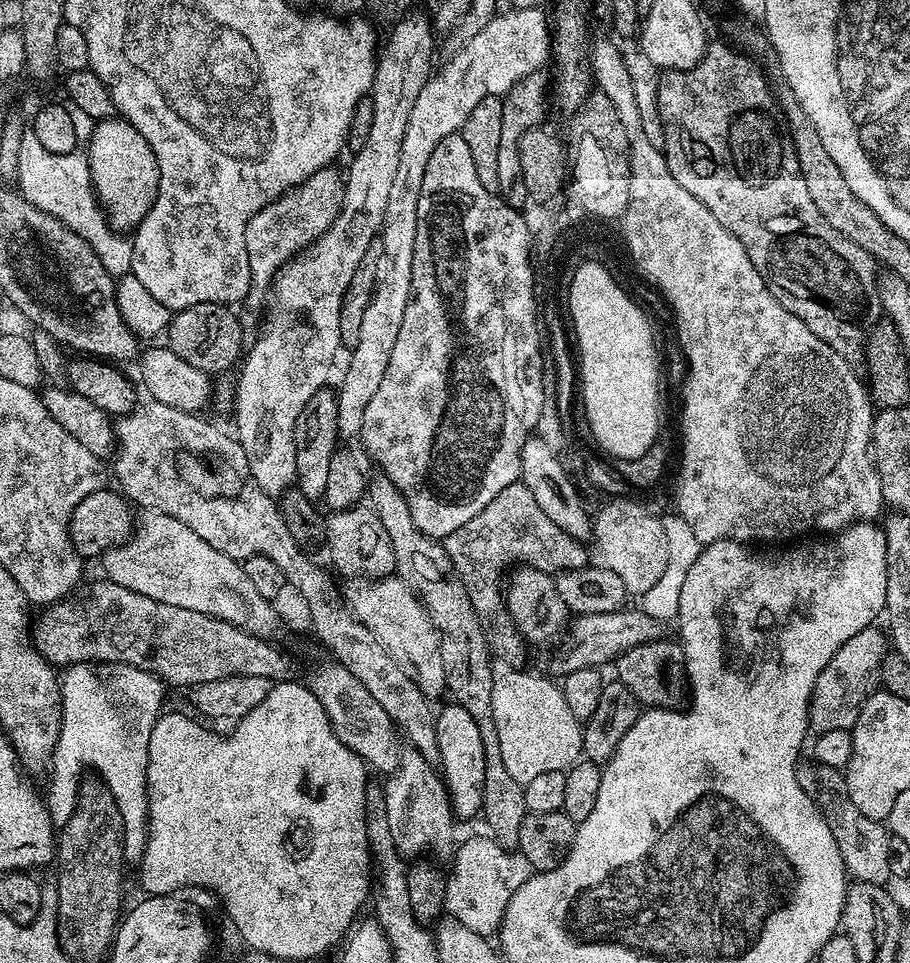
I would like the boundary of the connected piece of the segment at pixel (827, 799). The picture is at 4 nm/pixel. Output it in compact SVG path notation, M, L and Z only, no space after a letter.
M832 770L827 773L828 788L818 795L820 813L826 818L826 826L830 826L830 834L834 834L834 842L838 842L838 854L842 854L844 871L856 882L887 885L893 879L890 874L889 831L881 821L866 818L854 802L850 802L848 787L843 775Z

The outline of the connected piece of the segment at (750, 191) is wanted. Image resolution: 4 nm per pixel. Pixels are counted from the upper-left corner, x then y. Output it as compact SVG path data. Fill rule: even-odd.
M709 43L708 49L704 51L704 57L693 68L688 68L685 72L668 70L661 75L658 82L658 114L664 127L662 151L666 158L666 166L670 166L670 174L674 174L676 181L684 189L690 190L690 194L694 194L694 198L698 198L698 202L702 202L702 206L706 206L706 210L710 210L710 214L714 214L714 218L718 218L718 222L722 222L722 226L726 226L726 230L730 230L730 234L734 234L734 238L738 238L738 242L742 242L750 262L758 270L758 274L762 274L770 294L774 294L774 298L778 298L778 302L782 302L782 306L786 306L786 310L790 310L790 314L802 318L802 322L806 322L806 326L810 326L810 330L814 330L814 334L818 334L818 338L822 338L822 342L826 342L826 346L830 346L830 350L838 350L838 354L842 354L842 358L846 358L848 364L863 365L864 342L868 338L870 329L882 316L876 259L870 254L866 254L866 250L862 250L862 246L850 242L850 238L838 234L838 230L834 230L834 226L830 226L830 222L826 222L826 218L822 218L822 214L818 214L818 206L814 206L810 193L806 191L806 182L798 170L798 158L792 145L792 136L788 133L782 119L782 113L770 84L768 88L768 80L764 77L765 69L739 47L729 44ZM684 152L692 159L692 168L684 168Z

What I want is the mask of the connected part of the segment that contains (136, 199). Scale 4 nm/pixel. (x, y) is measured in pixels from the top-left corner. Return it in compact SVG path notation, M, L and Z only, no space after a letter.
M126 119L101 120L95 125L88 140L86 155L90 166L92 188L96 191L96 203L104 210L109 224L121 234L131 233L146 218L150 206L154 206L158 194L160 171L150 150L150 142L134 130Z

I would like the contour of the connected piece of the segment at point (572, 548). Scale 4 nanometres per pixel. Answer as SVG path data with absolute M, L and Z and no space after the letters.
M520 480L506 486L506 490L502 490L486 510L470 518L466 526L458 526L454 534L443 537L442 543L446 554L450 554L450 562L462 586L466 586L470 602L477 606L484 601L484 596L492 596L492 600L503 604L503 591L496 596L502 588L492 588L492 584L488 584L488 592L484 592L484 576L492 580L496 568L504 572L506 566L523 566L559 574L570 568L587 568L590 564L588 552L584 549L587 547L570 534L558 530L558 526L542 514L538 502L534 502L534 494L530 494Z

